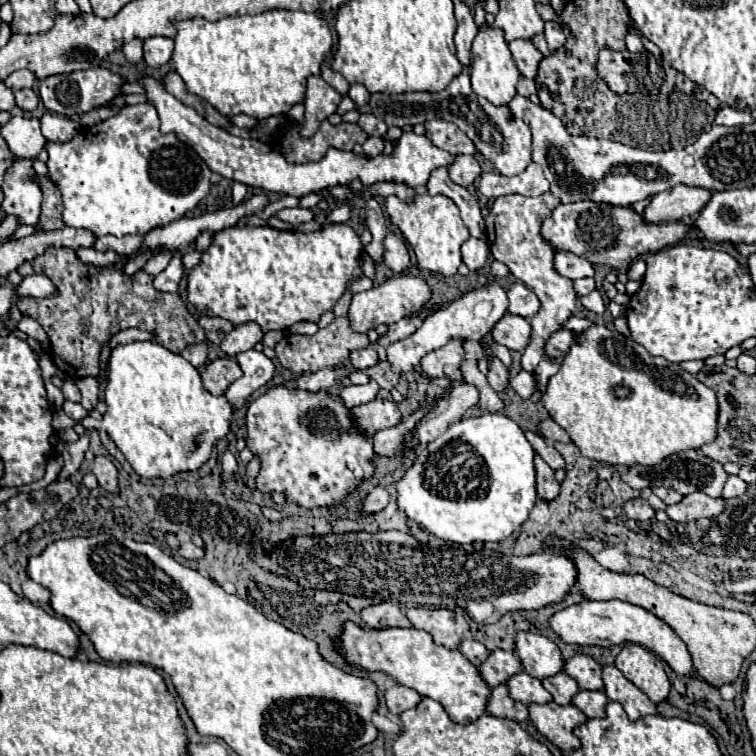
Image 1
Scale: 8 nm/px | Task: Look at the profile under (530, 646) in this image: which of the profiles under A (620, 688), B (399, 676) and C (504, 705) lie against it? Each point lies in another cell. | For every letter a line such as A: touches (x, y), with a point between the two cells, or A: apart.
A: apart
B: apart
C: apart

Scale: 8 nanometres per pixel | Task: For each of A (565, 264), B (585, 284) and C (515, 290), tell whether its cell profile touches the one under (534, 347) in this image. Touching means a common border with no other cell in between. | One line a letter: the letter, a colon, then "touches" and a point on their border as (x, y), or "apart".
A: touches (557, 271)
B: touches (573, 289)
C: touches (534, 293)

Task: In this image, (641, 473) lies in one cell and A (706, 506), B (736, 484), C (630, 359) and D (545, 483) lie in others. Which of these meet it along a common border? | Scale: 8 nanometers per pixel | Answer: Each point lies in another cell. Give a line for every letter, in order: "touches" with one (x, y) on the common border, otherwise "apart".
A: touches (704, 493)
B: touches (724, 485)
C: touches (662, 460)
D: apart

